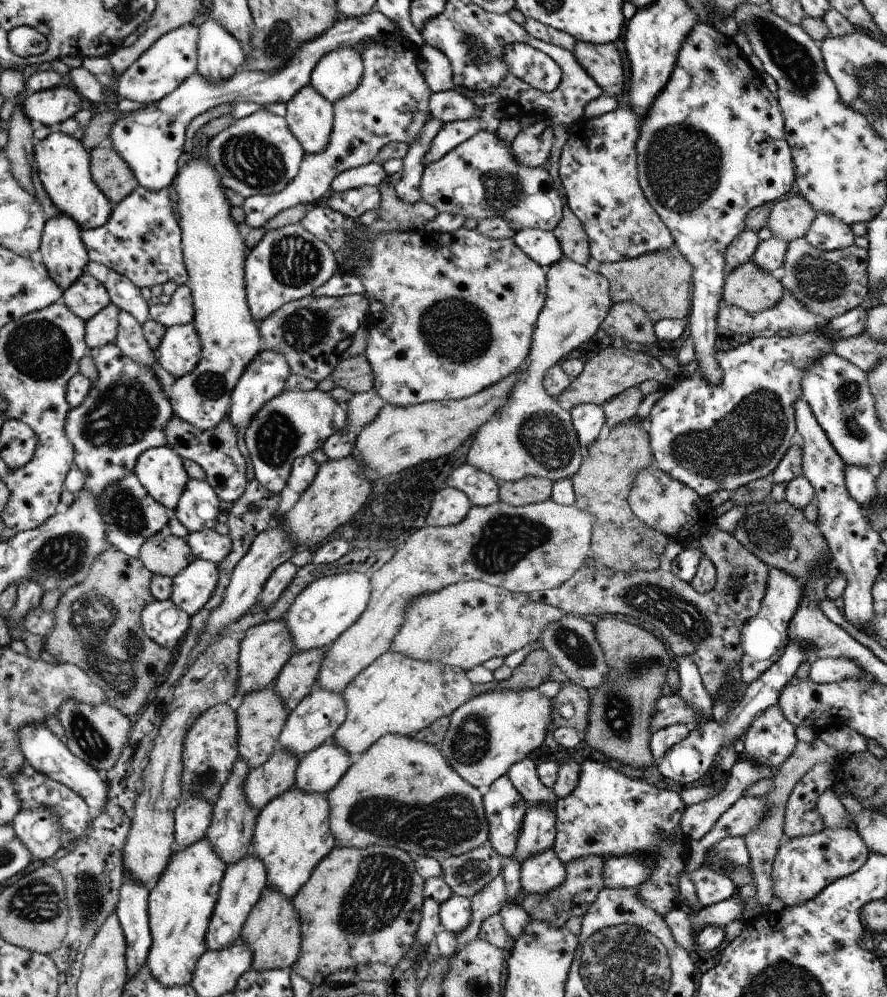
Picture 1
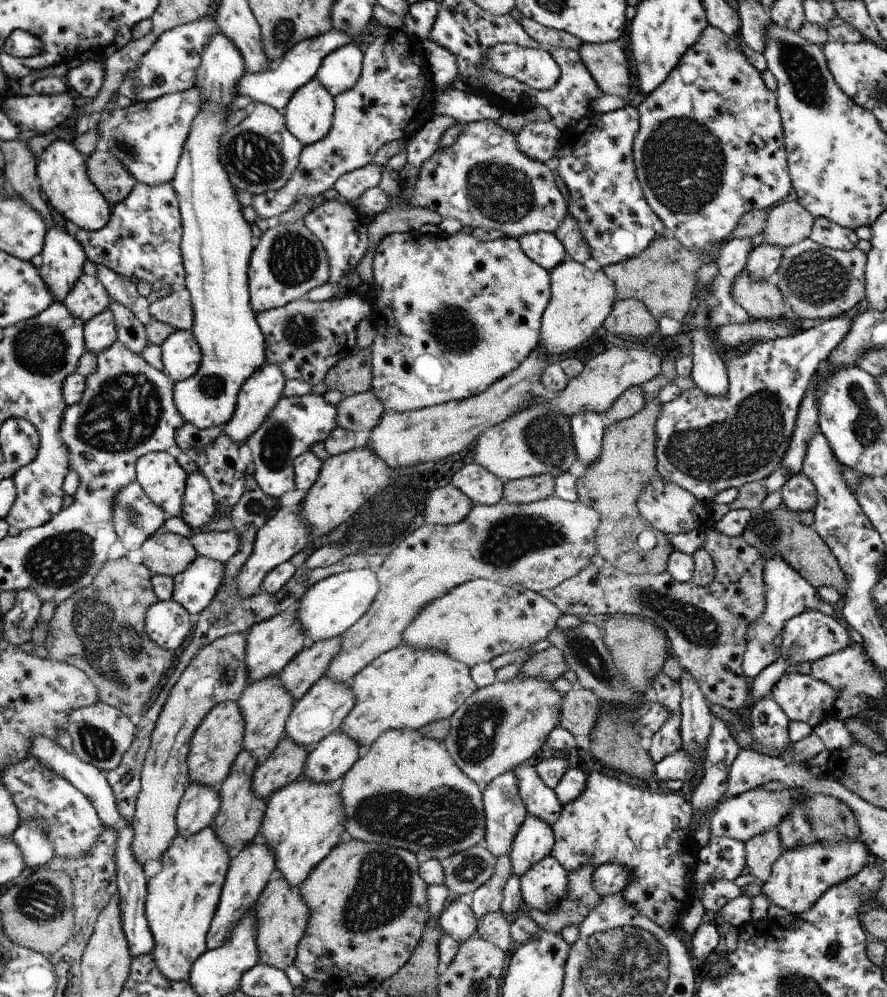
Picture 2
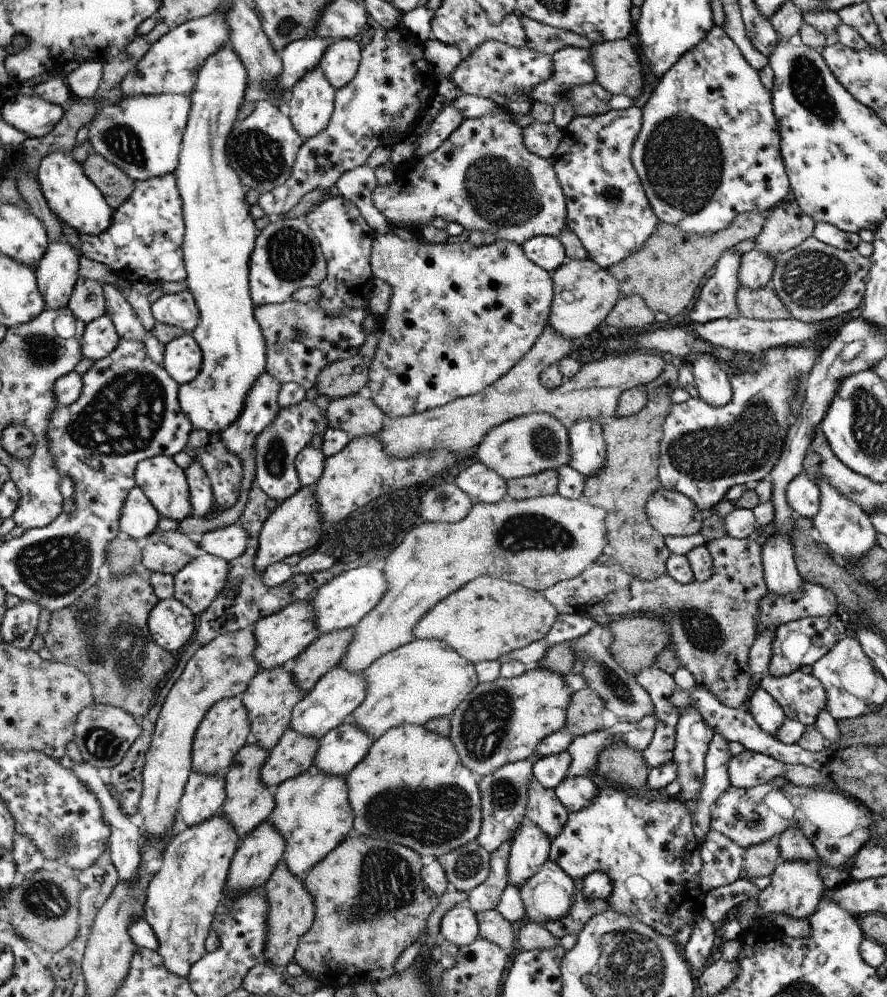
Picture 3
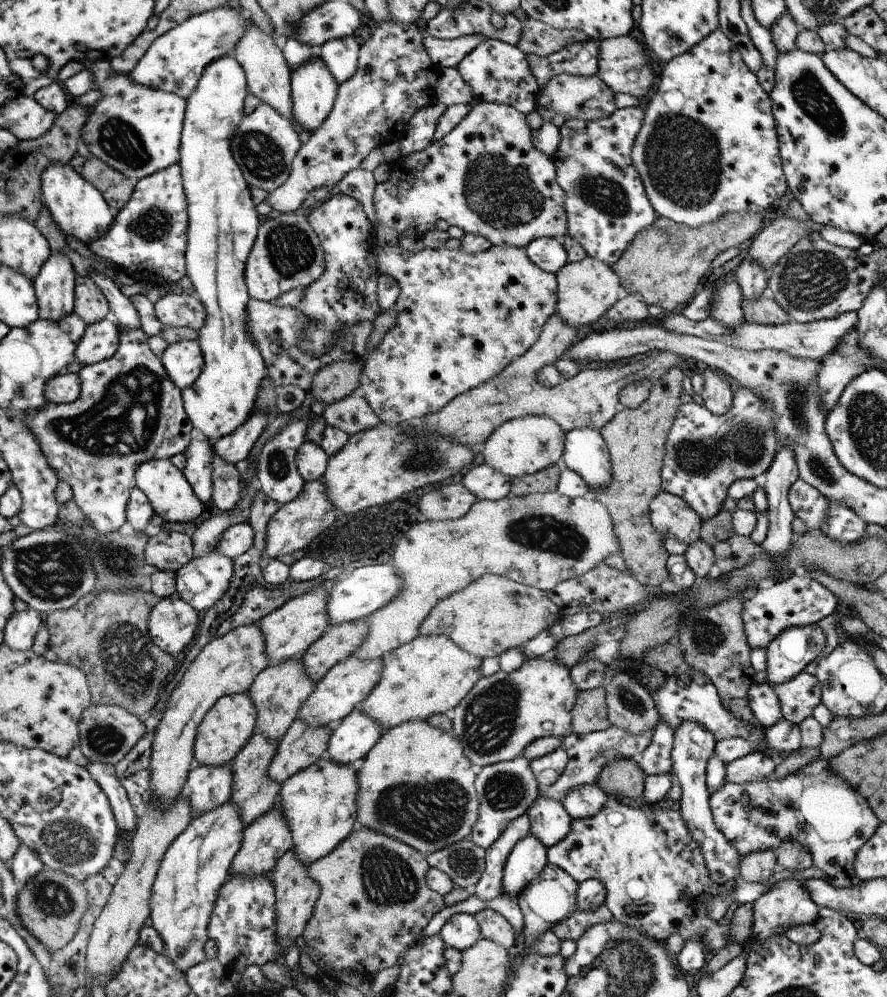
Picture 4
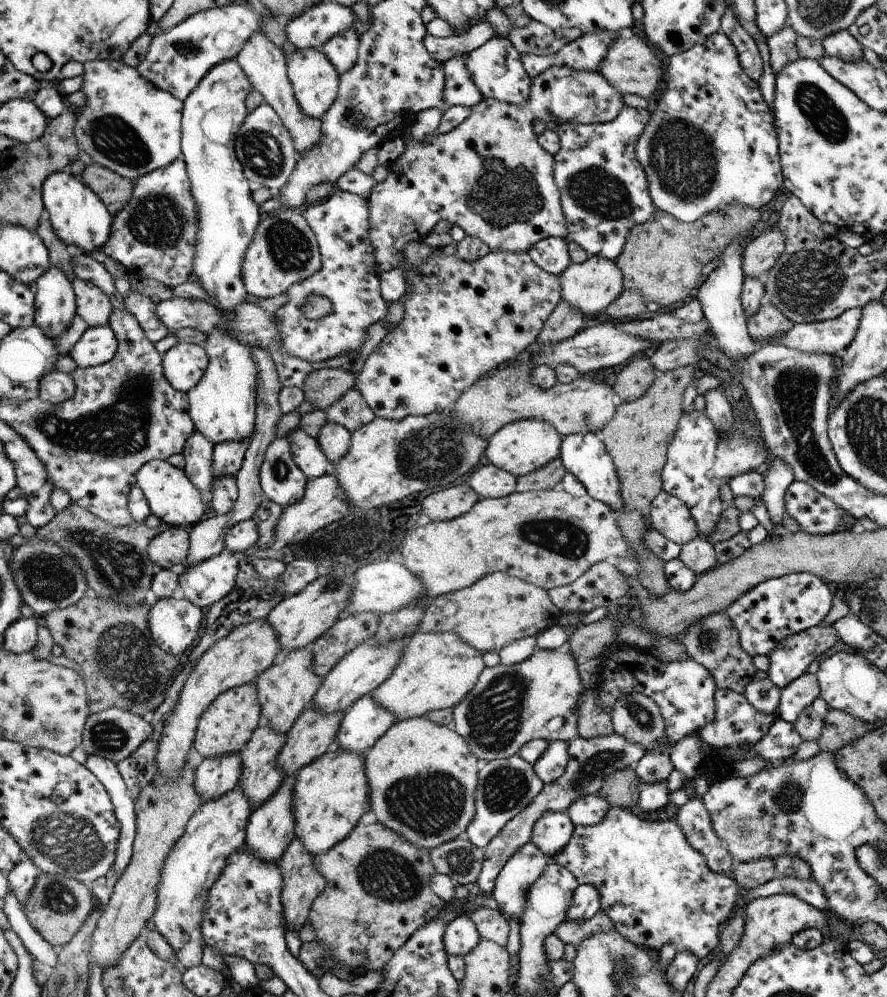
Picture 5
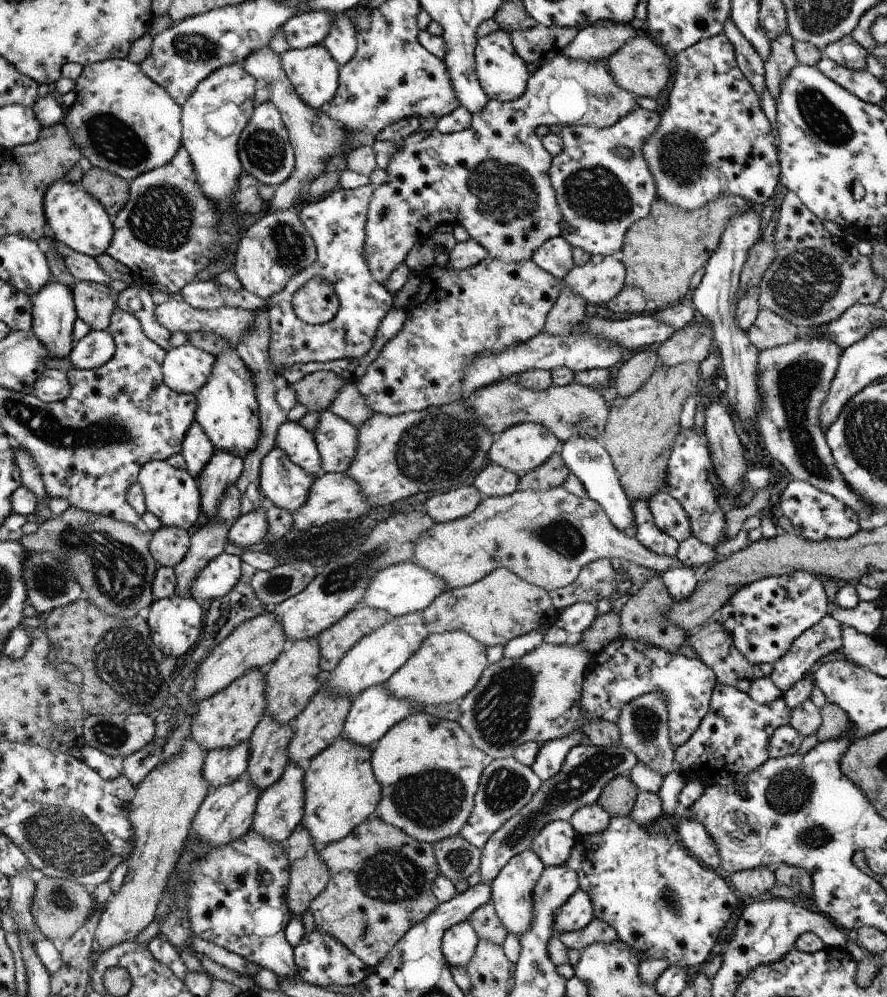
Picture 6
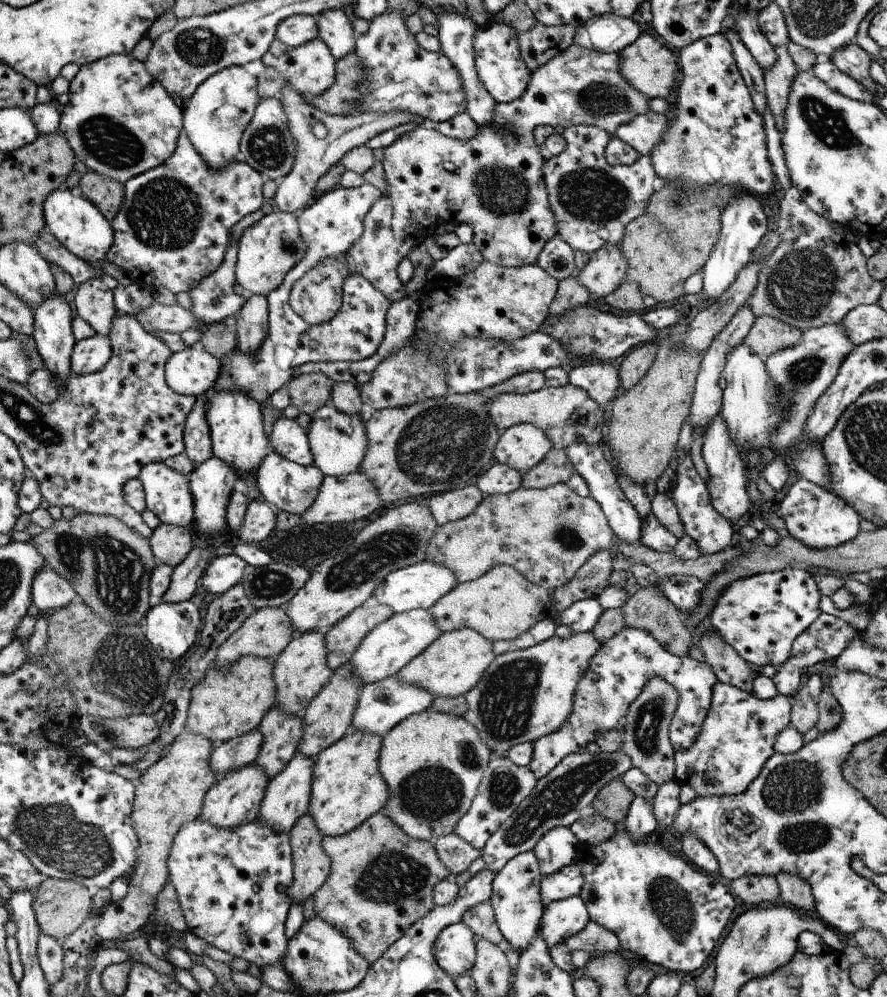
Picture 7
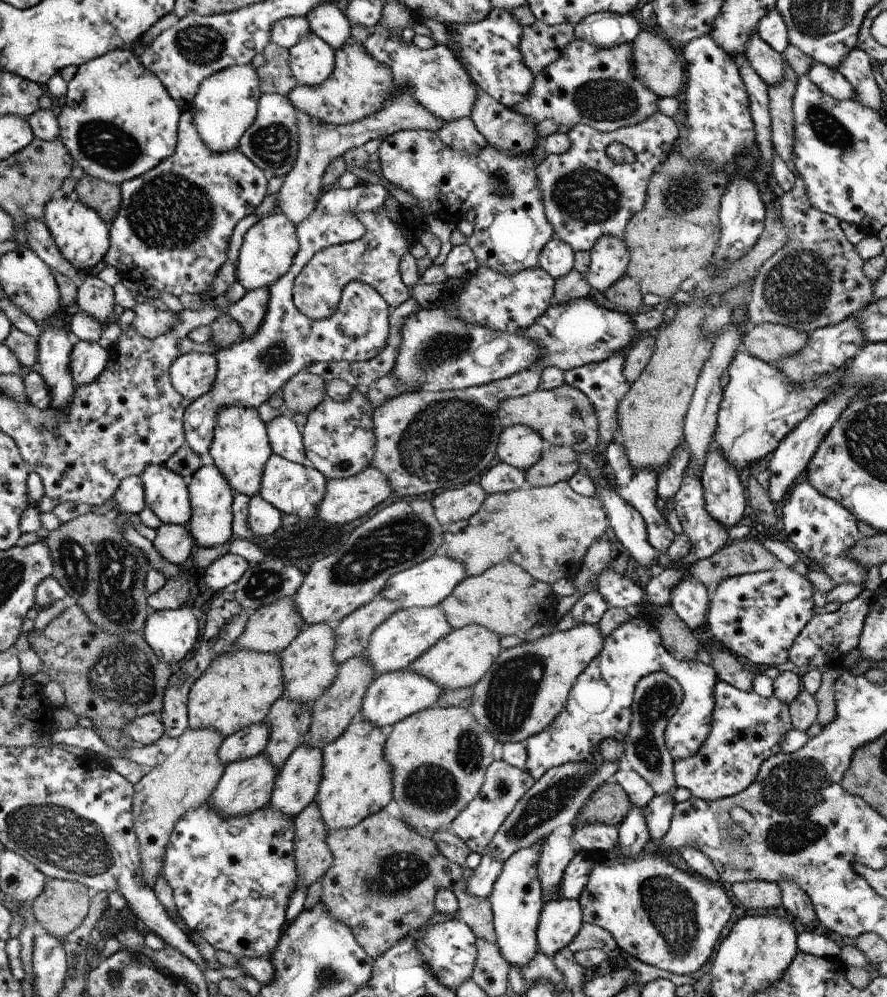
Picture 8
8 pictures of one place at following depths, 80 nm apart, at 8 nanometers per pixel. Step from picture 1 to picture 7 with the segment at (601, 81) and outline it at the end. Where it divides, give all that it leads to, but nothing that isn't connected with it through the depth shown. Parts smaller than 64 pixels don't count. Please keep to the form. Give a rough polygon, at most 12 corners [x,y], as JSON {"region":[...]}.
{"region":[[650,34],[619,52],[621,74],[648,99],[672,94],[677,52]]}

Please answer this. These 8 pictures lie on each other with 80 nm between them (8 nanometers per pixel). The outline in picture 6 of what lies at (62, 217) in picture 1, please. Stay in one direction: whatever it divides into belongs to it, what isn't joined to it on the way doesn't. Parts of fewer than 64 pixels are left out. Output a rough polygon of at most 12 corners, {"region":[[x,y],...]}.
{"region":[[52,279],[32,298],[32,331],[50,358],[72,350],[72,293]]}

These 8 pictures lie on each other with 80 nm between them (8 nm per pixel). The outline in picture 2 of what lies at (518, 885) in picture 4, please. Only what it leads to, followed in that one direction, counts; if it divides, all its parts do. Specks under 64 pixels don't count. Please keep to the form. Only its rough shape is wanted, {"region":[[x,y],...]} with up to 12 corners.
{"region":[[529,814],[508,855],[514,874],[551,856],[553,826]]}

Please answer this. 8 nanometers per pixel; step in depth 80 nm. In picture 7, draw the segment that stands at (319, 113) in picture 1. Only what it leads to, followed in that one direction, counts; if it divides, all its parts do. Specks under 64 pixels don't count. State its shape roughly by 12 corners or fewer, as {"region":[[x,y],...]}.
{"region":[[321,39],[261,58],[298,93],[320,98],[336,62]]}

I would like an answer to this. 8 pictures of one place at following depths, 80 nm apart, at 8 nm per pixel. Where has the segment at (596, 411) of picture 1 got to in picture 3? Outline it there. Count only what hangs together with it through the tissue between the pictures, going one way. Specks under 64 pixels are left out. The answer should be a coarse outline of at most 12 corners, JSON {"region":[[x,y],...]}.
{"region":[[582,419],[570,428],[570,462],[585,478],[606,464],[603,427]]}

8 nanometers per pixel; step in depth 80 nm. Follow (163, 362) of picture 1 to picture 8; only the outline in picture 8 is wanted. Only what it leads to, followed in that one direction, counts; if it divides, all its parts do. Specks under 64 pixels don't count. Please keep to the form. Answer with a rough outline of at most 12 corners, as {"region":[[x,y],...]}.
{"region":[[210,352],[180,354],[170,364],[174,390],[188,400],[216,385]]}

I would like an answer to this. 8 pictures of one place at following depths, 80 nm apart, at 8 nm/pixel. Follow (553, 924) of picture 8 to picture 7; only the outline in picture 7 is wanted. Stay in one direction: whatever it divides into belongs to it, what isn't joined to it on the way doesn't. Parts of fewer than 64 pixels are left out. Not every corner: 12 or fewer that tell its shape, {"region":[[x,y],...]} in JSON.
{"region":[[580,896],[552,902],[541,918],[550,949],[589,921]]}

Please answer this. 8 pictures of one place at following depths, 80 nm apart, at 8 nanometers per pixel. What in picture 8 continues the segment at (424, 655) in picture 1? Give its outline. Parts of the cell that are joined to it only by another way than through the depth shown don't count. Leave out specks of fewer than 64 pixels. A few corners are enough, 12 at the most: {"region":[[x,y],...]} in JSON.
{"region":[[518,564],[467,577],[441,606],[453,629],[502,637],[555,621],[553,586]]}

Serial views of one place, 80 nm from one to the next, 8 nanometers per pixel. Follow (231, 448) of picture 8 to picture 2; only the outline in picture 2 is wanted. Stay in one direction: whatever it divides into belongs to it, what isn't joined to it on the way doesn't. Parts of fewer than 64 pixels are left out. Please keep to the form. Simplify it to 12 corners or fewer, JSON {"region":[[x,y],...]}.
{"region":[[220,30],[197,70],[172,186],[201,369],[182,418],[225,426],[266,361],[252,228],[223,162],[245,59]]}

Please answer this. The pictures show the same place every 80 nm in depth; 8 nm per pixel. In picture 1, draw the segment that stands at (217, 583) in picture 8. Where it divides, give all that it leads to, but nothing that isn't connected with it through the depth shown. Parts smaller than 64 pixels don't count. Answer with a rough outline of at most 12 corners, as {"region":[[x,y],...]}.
{"region":[[195,559],[172,577],[170,600],[193,616],[213,597],[214,562]]}

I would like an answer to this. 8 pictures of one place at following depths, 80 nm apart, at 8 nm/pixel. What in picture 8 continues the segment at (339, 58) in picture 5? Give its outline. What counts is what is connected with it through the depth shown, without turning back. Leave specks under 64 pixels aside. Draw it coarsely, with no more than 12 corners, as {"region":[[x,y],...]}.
{"region":[[333,1],[306,14],[314,34],[333,51],[352,38],[350,22]]}

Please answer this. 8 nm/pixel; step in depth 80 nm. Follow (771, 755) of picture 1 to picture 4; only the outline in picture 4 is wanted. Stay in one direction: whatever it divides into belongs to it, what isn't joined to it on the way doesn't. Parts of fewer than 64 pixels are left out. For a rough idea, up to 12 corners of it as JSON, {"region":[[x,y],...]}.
{"region":[[752,683],[747,701],[767,730],[782,719],[779,698],[767,683]]}

